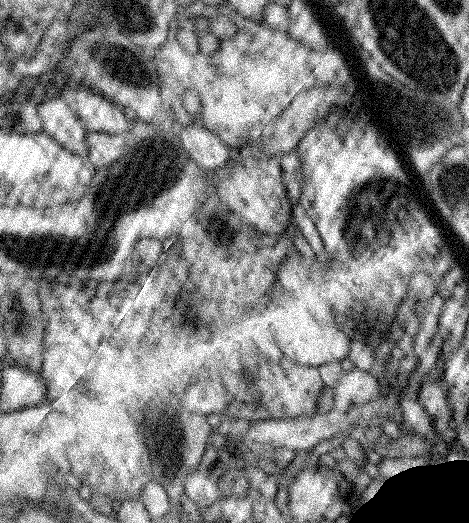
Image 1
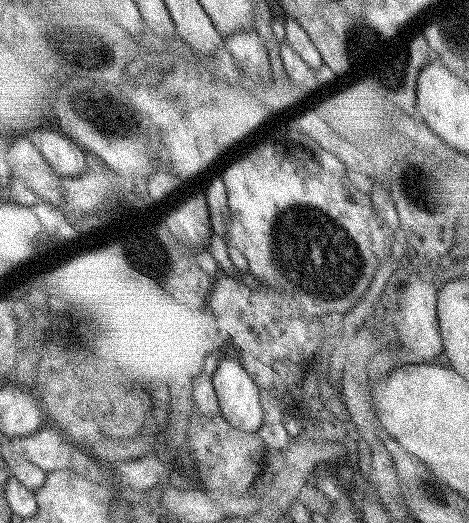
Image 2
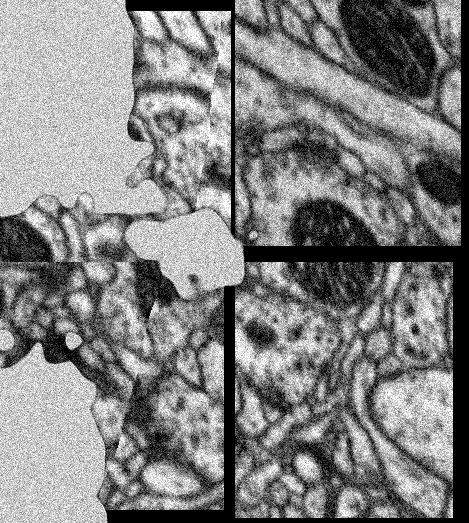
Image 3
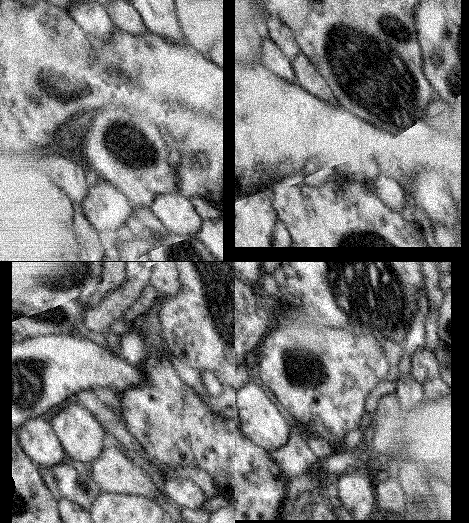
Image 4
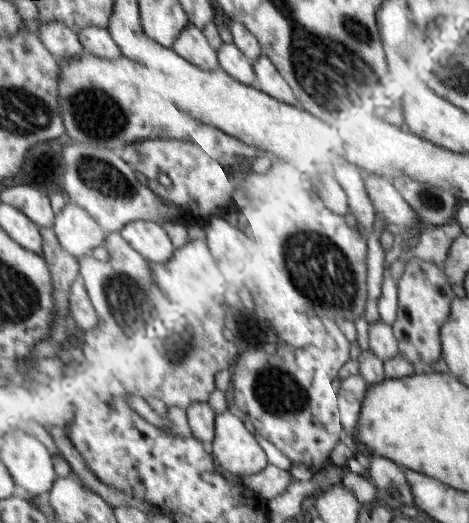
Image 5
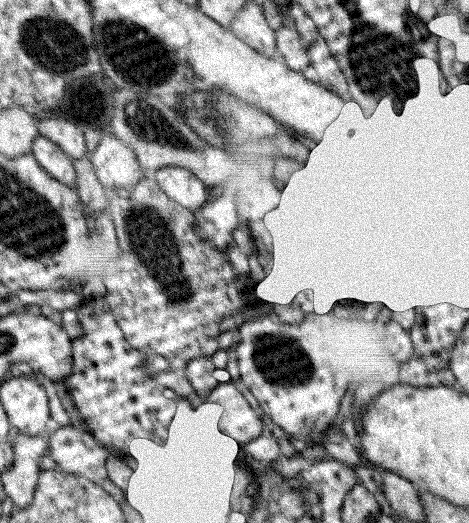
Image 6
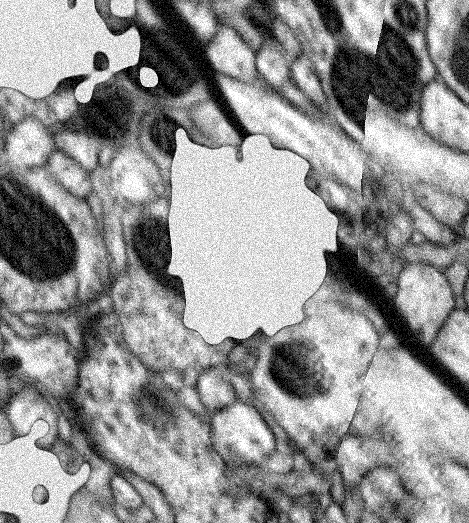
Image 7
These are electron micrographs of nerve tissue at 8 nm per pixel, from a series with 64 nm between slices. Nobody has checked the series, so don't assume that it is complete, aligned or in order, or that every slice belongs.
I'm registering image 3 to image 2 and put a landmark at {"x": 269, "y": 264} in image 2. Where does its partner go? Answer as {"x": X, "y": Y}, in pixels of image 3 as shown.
{"x": 280, "y": 273}

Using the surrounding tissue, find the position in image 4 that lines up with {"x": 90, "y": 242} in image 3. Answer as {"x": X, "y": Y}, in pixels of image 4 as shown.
{"x": 99, "y": 251}

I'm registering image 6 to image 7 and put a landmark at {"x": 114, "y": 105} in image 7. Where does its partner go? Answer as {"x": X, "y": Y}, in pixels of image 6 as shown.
{"x": 100, "y": 92}

